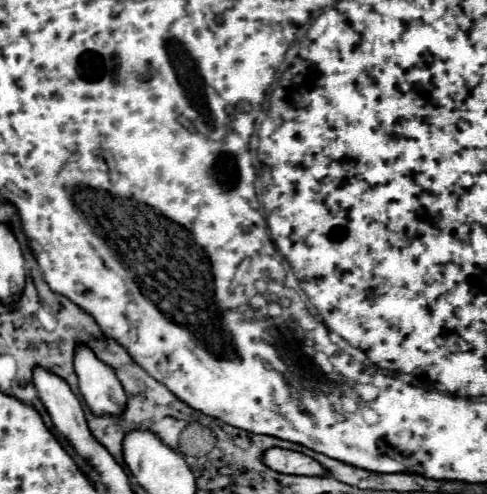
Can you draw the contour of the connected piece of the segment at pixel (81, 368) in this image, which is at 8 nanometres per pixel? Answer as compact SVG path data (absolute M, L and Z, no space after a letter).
M80 346L74 356L80 392L92 414L122 414L126 408L126 392L114 370L94 356L86 346Z

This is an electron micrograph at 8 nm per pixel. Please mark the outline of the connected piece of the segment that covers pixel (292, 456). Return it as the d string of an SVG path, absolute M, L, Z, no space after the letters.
M270 448L262 452L262 462L282 474L302 474L302 476L320 476L324 474L324 468L312 460L310 456L304 456L300 452L284 450L284 448Z

